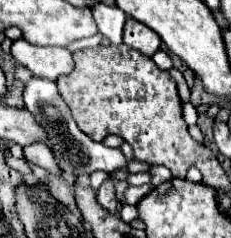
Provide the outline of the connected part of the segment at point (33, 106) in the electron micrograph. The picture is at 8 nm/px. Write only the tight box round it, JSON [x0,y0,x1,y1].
[24,78,128,176]

